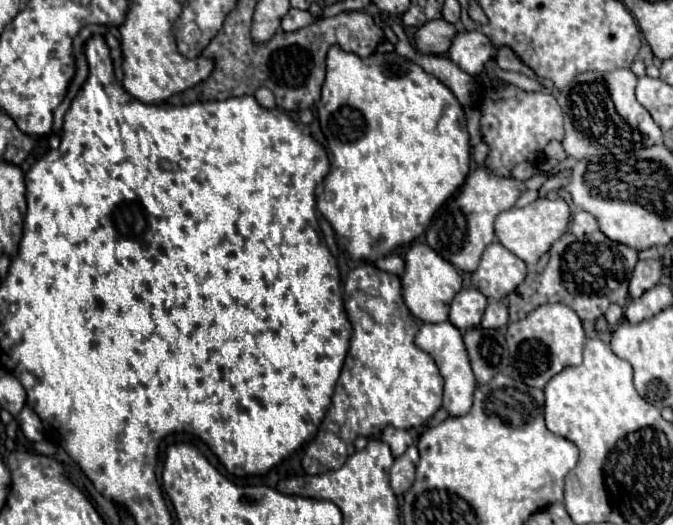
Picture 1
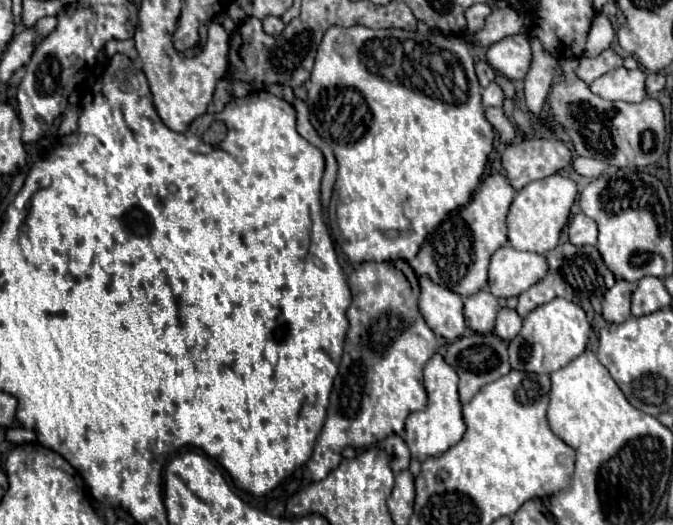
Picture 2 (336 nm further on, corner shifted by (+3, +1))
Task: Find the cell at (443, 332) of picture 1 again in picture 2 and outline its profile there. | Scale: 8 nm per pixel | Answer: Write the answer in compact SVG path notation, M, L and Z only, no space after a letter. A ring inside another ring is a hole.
M434 353L424 367L424 387L428 393L428 407L422 413L412 413L406 421L406 443L412 451L412 457L424 461L430 455L440 455L452 445L456 445L464 431L462 403L458 397L458 373L446 363L440 353Z

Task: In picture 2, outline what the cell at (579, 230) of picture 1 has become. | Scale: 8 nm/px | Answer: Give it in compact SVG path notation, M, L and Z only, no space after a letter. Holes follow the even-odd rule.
M576 213L568 225L568 237L574 245L596 245L598 227L584 213Z

